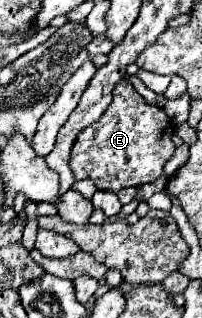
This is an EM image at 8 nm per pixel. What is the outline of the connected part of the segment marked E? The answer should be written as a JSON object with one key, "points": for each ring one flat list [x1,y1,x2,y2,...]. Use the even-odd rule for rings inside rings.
{"points":[[121,79,113,89,113,101,103,117,77,135,71,147,69,167,75,179,93,179,97,189,103,191,117,193,123,187,141,187,165,175,163,167,177,149,171,137,173,125,165,111,157,105,149,105,131,83]]}

